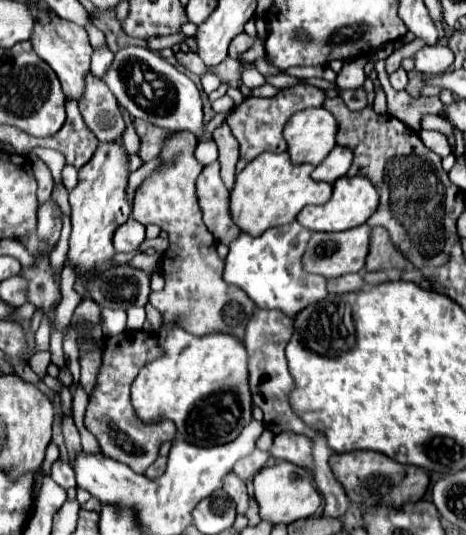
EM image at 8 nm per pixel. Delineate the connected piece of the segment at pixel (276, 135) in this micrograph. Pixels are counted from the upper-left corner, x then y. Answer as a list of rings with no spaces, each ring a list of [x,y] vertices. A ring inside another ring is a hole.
[[[295,84],[289,88],[281,88],[273,98],[247,98],[227,118],[227,124],[239,142],[239,152],[241,152],[239,158],[245,162],[251,162],[255,156],[263,152],[285,152],[287,144],[283,140],[283,128],[287,120],[299,110],[321,106],[323,100],[325,100],[325,92],[315,86],[307,86],[307,84]]]

